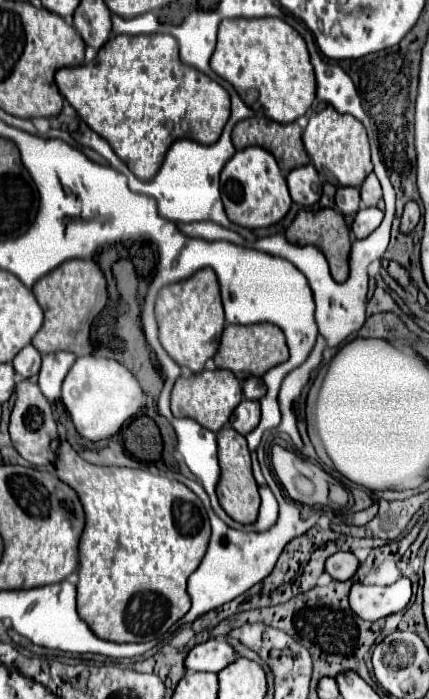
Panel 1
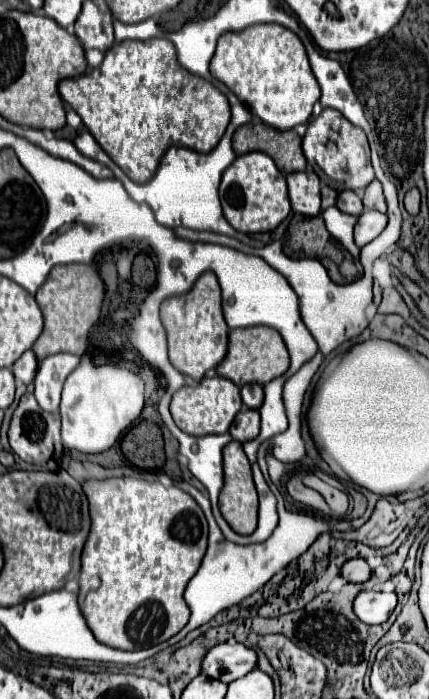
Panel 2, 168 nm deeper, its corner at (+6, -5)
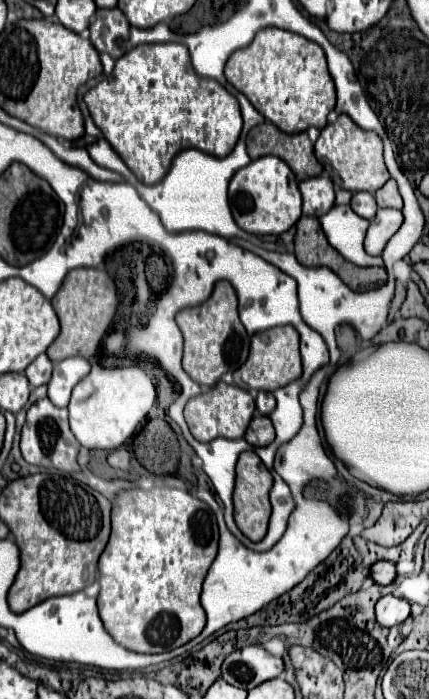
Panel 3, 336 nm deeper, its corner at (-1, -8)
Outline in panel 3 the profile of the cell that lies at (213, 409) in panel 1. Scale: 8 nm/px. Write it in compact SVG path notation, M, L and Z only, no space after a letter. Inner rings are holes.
M221 380L209 392L203 392L187 402L185 420L189 424L191 434L199 442L211 442L215 438L243 438L245 430L253 418L253 412L255 412L253 396L249 392L245 392L243 388L233 386L233 384L225 384Z

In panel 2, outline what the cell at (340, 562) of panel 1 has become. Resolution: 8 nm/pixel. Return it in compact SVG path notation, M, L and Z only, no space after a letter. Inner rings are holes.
M350 559L342 565L342 571L340 575L346 579L346 581L368 581L370 579L370 567L364 559Z

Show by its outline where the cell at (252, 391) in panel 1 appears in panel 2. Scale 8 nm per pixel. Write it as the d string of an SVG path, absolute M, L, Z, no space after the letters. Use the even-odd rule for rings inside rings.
M244 385L242 387L242 401L246 407L258 409L262 405L262 399L264 399L264 393L262 393L260 385Z

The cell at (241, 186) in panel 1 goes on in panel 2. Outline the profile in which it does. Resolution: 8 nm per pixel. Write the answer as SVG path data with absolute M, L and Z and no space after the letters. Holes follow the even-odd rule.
M260 151L236 157L236 161L222 173L220 201L226 221L242 233L262 233L278 227L290 213L286 179L276 169L274 161Z

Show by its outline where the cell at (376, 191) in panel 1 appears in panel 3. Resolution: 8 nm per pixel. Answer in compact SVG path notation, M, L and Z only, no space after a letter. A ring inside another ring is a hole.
M393 178L375 192L375 198L377 198L379 208L399 208L399 210L403 208L403 200L397 190L397 182Z

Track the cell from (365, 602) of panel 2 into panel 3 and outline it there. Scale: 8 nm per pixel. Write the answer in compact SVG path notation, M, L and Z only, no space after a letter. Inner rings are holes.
M383 596L375 606L375 614L379 624L397 626L411 616L411 604L397 596Z

